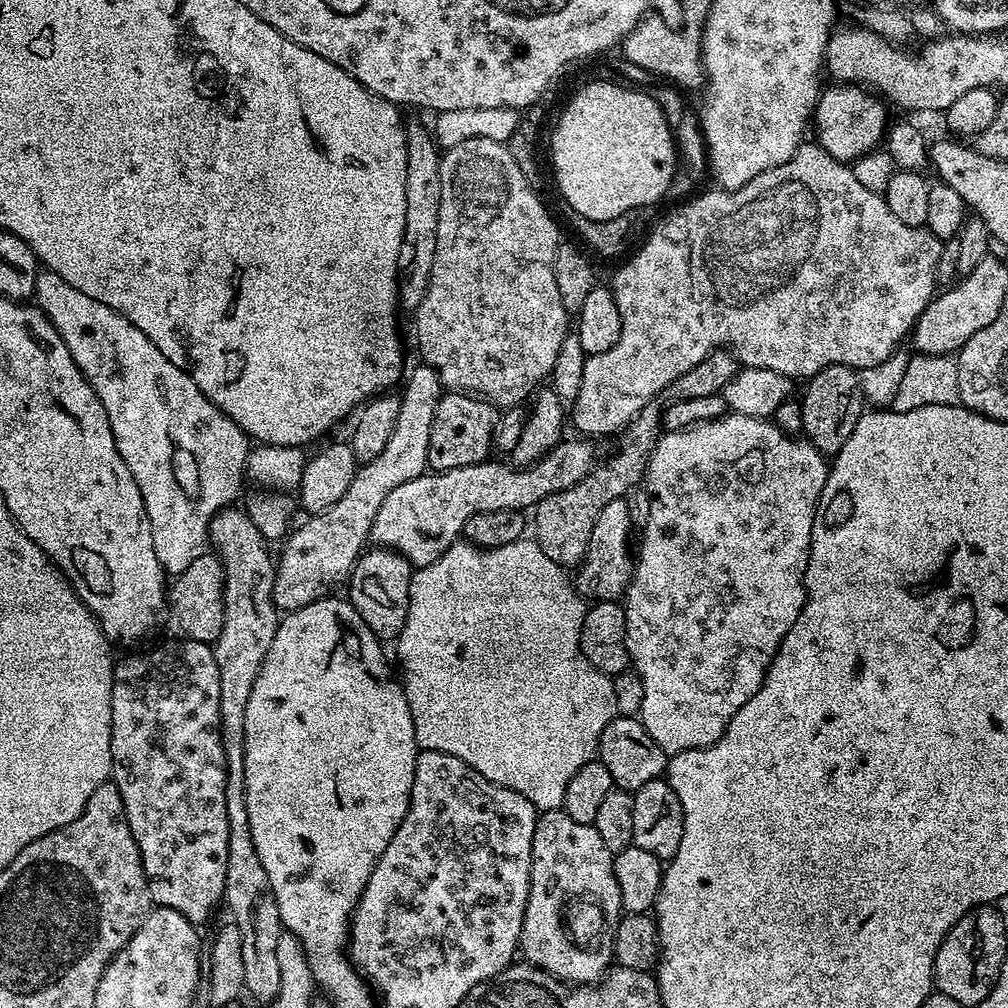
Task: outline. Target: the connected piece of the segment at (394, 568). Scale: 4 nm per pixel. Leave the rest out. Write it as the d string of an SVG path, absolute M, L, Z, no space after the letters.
M372 546L357 560L346 581L347 599L354 606L354 610L358 610L362 622L366 622L366 626L370 626L372 633L382 642L395 641L402 626L406 626L413 571L412 563L399 552Z

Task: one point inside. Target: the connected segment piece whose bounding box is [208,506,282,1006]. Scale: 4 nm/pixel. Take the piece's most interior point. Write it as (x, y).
(250, 620)

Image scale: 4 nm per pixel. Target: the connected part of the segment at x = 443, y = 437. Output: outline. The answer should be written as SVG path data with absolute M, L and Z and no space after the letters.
M463 392L441 395L434 410L434 422L430 426L428 468L438 473L485 463L491 457L488 455L494 452L497 419L497 409L486 400L473 398Z

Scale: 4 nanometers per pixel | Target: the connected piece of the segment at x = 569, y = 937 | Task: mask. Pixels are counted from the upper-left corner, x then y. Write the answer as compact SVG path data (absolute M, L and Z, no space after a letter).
M563 810L555 812L540 812L536 818L534 826L534 838L532 839L532 865L530 866L530 894L526 902L526 914L524 915L524 929L520 935L519 951L524 952L523 959L532 964L535 968L540 968L550 975L556 976L559 980L571 982L576 986L591 986L604 979L613 963L612 939L616 933L616 923L620 921L622 909L620 906L620 895L618 894L618 878L614 878L614 866L612 858L614 853L602 842L602 837L598 835L598 830L591 824L574 822Z

